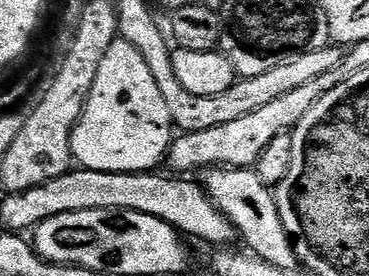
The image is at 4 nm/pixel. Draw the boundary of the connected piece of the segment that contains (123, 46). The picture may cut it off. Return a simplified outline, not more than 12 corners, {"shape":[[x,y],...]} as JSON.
{"shape":[[108,47],[74,128],[73,160],[120,173],[169,135],[144,55]]}

